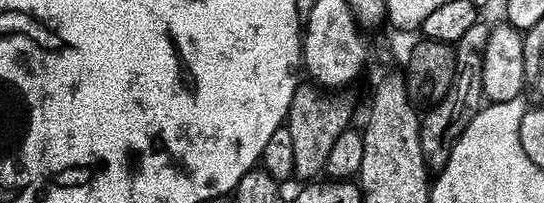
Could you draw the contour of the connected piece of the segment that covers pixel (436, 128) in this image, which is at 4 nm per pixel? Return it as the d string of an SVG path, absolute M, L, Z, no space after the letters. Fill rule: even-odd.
M478 19L463 35L463 39L455 42L457 50L457 70L455 79L437 105L424 114L421 123L421 149L425 152L428 164L440 167L449 157L449 148L457 141L457 136L465 130L467 123L483 108L481 91L481 76L483 75L483 53L487 51L490 26L484 25L484 20Z

